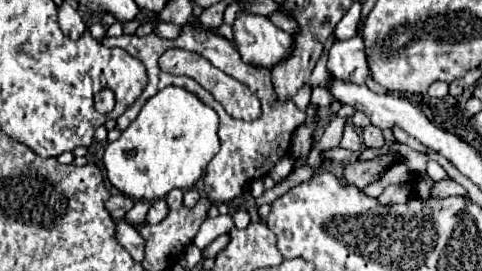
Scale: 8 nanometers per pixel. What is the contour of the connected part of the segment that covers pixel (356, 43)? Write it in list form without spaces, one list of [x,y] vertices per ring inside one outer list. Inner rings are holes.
[[[357,34],[355,38],[343,40],[343,42],[337,40],[329,48],[327,68],[335,80],[365,84],[367,60],[365,60],[365,50],[363,50],[363,40],[360,34]]]

